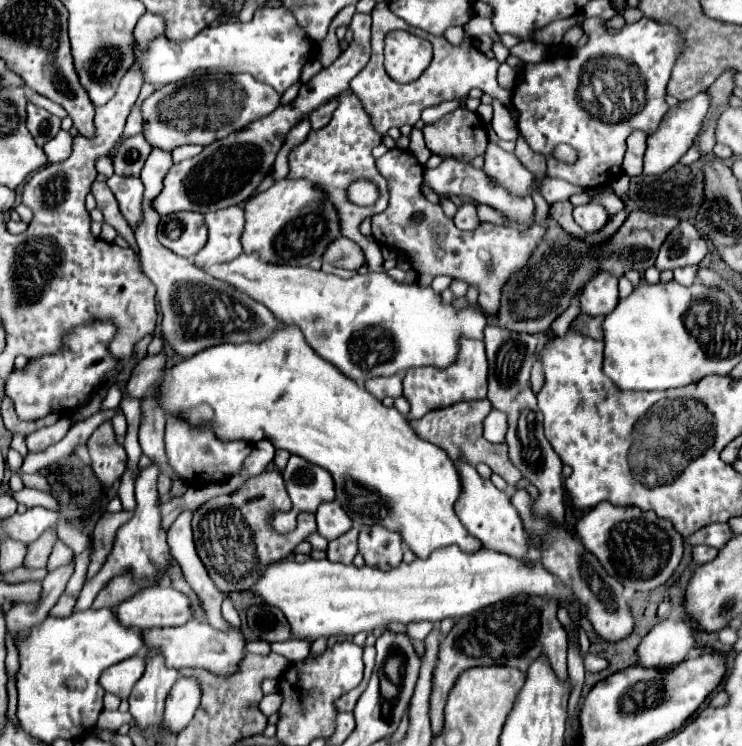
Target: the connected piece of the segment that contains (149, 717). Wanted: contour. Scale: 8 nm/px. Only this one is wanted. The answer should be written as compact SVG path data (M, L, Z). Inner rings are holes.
M154 650L146 660L146 672L130 694L130 714L136 718L138 728L146 730L150 726L162 724L164 700L170 688L178 680L178 670L164 664L160 650Z

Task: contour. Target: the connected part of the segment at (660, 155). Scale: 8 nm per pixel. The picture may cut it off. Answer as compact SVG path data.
M700 92L694 98L680 102L678 106L666 112L666 116L660 122L658 132L648 136L648 148L644 154L644 174L662 174L668 168L672 168L688 152L688 148L694 144L694 138L700 134L708 108L710 108L710 96L708 92Z

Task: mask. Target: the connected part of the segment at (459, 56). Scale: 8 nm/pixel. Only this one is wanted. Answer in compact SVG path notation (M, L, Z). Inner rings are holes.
M382 2L382 4L376 4L376 8L372 10L372 58L370 58L368 66L352 80L350 90L360 98L360 102L364 104L364 110L368 110L372 128L376 128L376 132L380 132L384 136L392 126L396 126L396 128L400 128L404 124L414 126L420 120L420 114L424 108L436 106L436 104L440 104L444 100L452 100L452 98L466 98L472 88L480 88L488 96L492 96L492 98L500 100L504 106L508 106L512 102L512 90L498 86L498 82L496 82L498 66L500 64L496 60L488 60L478 48L474 48L472 38L466 38L462 46L452 46L442 36L432 36L420 28L406 24L402 18L398 18L396 14L390 12L386 2ZM392 30L412 32L420 38L430 40L434 46L432 64L426 68L426 72L418 80L414 80L410 84L398 84L390 76L384 76L384 36Z

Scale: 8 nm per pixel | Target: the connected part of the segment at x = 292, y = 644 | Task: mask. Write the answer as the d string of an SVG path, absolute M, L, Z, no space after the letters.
M292 638L288 642L272 644L272 652L282 654L290 662L296 662L296 660L304 660L310 654L310 646L312 646L312 642L308 642L308 640L294 640Z

